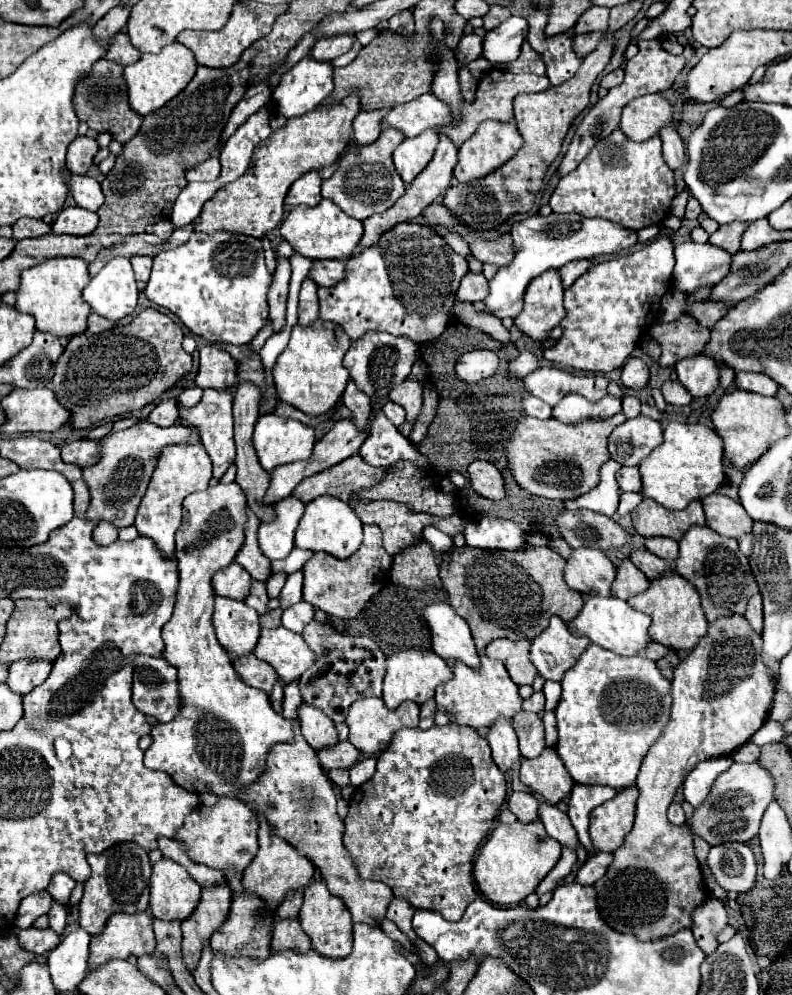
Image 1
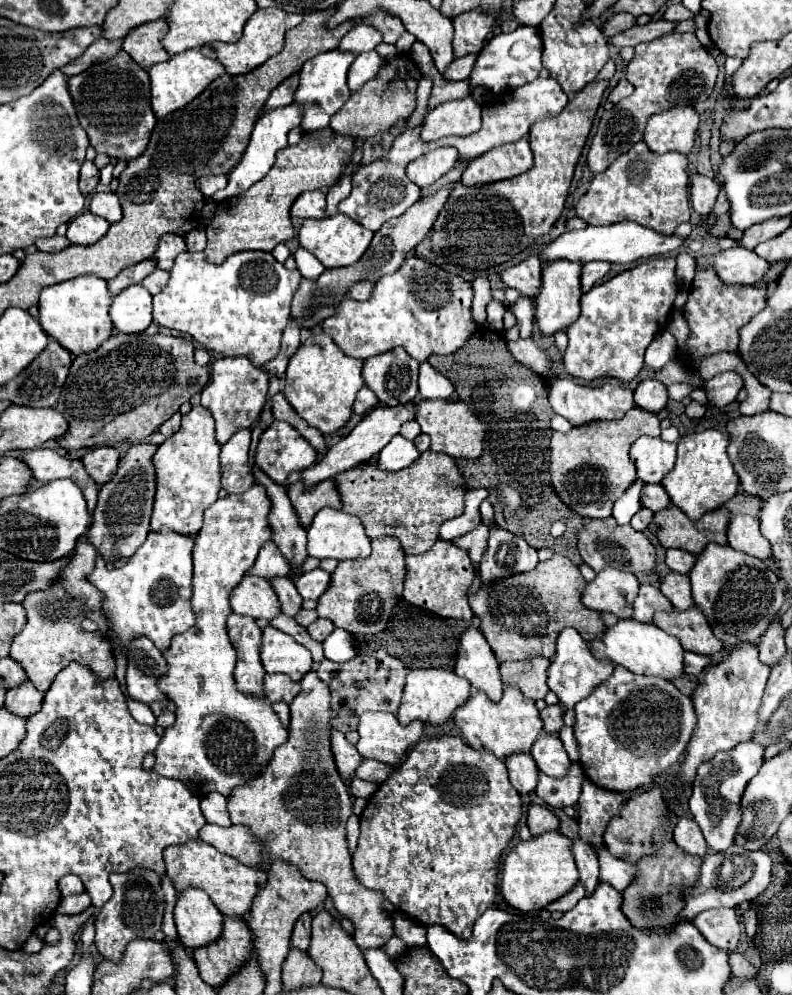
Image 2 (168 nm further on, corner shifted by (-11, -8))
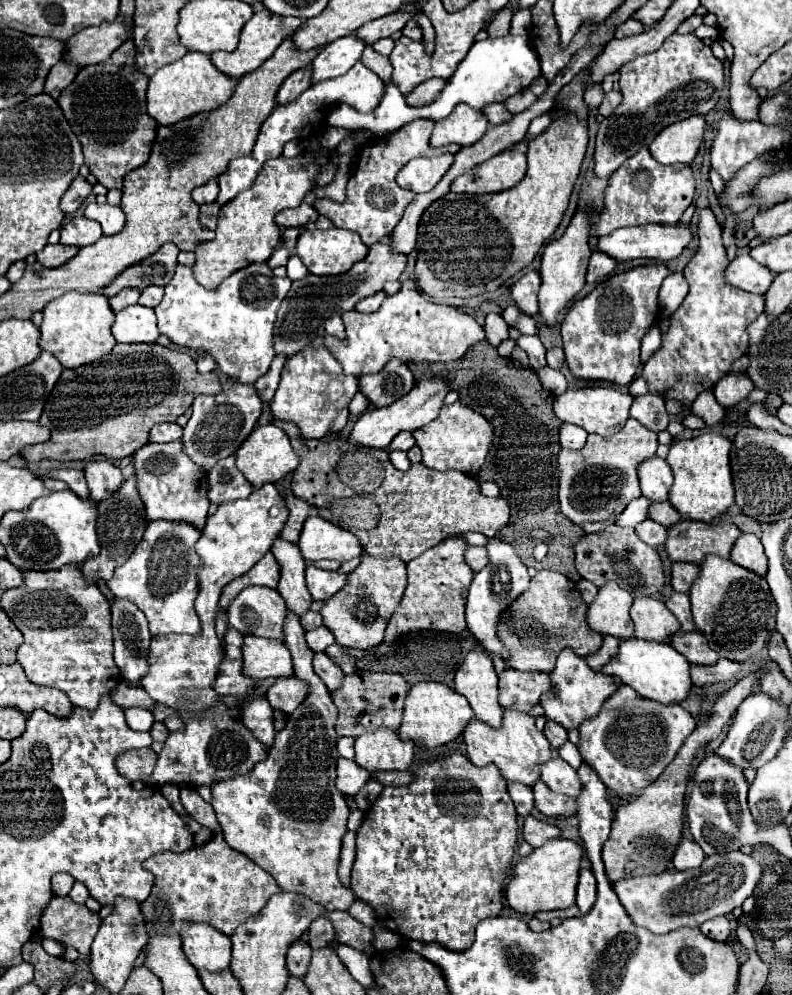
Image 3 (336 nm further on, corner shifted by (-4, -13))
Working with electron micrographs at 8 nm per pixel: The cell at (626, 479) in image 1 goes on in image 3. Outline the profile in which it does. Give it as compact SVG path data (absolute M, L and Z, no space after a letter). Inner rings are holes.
M653 502L649 510L649 518L655 520L657 524L663 524L665 528L669 528L671 524L675 526L675 522L683 520L683 516L669 502Z

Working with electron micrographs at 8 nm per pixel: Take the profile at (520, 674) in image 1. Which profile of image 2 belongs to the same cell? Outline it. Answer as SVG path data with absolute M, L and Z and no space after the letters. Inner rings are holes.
M532 657L526 661L504 661L500 663L502 681L514 683L528 699L544 699L548 693L546 685L546 669L550 661L546 657Z

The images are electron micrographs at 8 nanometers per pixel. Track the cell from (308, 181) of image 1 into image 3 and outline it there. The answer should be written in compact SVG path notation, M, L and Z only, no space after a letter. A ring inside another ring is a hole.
M301 204L297 208L289 208L289 210L283 210L275 216L275 222L277 226L285 226L285 228L291 228L291 226L307 226L311 222L315 222L319 218L317 210L309 204Z

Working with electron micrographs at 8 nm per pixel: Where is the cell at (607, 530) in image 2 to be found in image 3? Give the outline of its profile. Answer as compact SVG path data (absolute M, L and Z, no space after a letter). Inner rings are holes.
M613 524L599 534L585 534L577 542L575 554L577 572L597 588L609 580L615 580L619 586L623 586L623 590L631 590L633 596L653 596L665 586L665 570L657 550L639 540L633 528L621 528Z

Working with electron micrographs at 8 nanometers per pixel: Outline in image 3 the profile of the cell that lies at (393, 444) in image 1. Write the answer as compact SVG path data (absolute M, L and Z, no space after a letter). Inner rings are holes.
M399 450L389 452L389 458L391 458L393 466L395 466L395 468L399 468L401 472L407 472L407 470L411 468L411 462L409 462L409 458L407 458L407 454L405 454L405 452L399 452Z

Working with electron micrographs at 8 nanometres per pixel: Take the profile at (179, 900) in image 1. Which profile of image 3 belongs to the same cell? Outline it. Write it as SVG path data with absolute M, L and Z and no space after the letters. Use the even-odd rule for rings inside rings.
M189 924L183 930L183 950L197 970L229 970L231 940L209 924Z

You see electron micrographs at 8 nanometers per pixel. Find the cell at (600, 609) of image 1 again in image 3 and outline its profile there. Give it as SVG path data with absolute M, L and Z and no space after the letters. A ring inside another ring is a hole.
M631 638L619 642L619 654L611 658L607 666L603 666L603 674L609 674L617 678L617 682L631 686L639 696L647 700L655 700L659 704L679 704L687 698L693 686L689 668L691 664L687 662L687 658L673 650L671 644L643 642L639 638Z

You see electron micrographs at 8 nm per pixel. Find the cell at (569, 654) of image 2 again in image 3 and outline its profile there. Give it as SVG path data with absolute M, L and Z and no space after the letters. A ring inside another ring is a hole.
M563 650L557 658L557 666L555 670L549 674L551 676L551 692L541 696L541 706L543 706L543 716L547 720L553 720L557 724L561 724L565 730L577 728L583 720L593 718L595 714L599 714L603 702L617 690L617 682L601 672L593 672L585 658L579 658L573 654L573 650Z

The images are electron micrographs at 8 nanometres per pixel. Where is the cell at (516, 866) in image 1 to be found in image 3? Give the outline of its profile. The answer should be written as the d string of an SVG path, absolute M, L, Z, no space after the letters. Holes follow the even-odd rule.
M553 838L541 848L535 848L527 858L523 858L509 878L505 896L509 906L517 914L533 916L541 910L565 910L575 904L575 890L579 882L579 870L583 860L583 848L565 838Z

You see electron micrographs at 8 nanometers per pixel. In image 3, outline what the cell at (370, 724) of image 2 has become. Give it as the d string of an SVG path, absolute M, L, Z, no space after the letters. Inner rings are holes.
M379 728L355 740L355 762L371 774L407 770L413 764L413 746L413 742L401 740L397 732Z

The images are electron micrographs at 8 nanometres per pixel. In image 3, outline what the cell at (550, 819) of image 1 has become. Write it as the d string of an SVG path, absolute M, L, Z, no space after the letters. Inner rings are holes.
M585 866L581 870L579 886L577 886L577 906L581 914L587 914L587 910L591 910L591 906L595 904L595 898L597 898L597 882L591 868Z

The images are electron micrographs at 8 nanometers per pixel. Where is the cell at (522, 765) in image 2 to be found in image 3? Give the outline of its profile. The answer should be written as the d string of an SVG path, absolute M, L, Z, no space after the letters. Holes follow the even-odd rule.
M509 782L507 784L507 790L515 802L515 808L517 808L517 814L519 816L529 816L531 810L533 810L533 790L531 786L525 786L525 784L517 784L517 782Z

